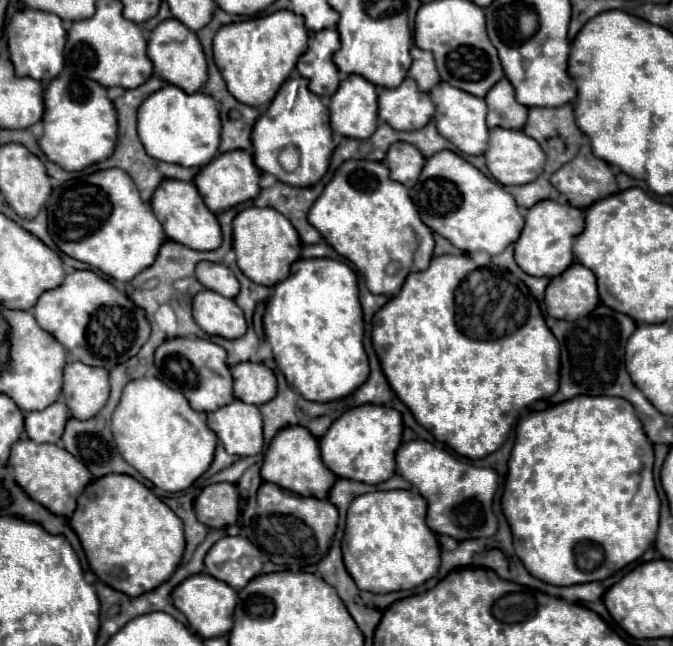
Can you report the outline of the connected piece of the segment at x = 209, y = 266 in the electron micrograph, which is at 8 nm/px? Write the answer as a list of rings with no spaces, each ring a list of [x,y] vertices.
[[[199,262],[195,276],[205,288],[223,294],[225,298],[235,298],[239,294],[239,280],[227,266],[215,262]]]

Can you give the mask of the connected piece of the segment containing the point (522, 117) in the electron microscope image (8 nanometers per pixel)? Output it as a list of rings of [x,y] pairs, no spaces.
[[[507,78],[499,80],[485,96],[485,102],[489,106],[487,114],[487,126],[489,128],[511,128],[521,130],[527,122],[527,106],[521,106],[515,102],[515,90]]]

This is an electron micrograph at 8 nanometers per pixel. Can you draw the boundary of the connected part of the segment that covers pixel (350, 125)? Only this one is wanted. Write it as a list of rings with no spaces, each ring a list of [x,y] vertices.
[[[349,74],[329,104],[333,132],[349,138],[369,138],[377,126],[377,92],[363,76]]]

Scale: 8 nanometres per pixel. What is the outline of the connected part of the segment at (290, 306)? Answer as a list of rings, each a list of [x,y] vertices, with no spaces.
[[[299,258],[291,266],[291,276],[279,282],[267,300],[263,326],[277,368],[285,374],[287,384],[305,400],[331,402],[345,398],[369,376],[357,276],[345,262]]]

